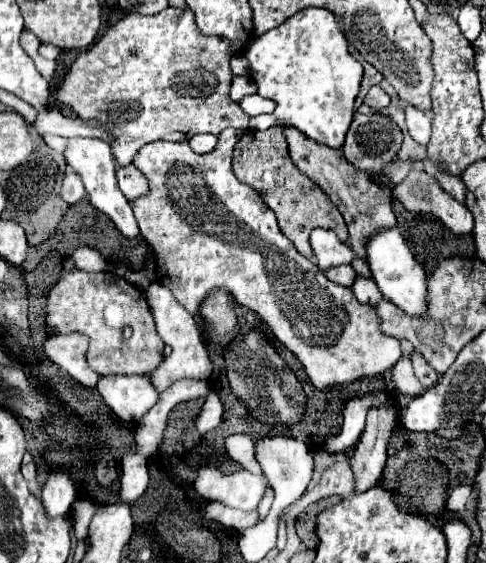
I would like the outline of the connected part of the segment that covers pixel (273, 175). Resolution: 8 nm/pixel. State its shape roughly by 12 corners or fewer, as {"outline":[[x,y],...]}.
{"outline":[[282,126],[248,130],[234,174],[260,192],[282,234],[312,258],[310,232],[348,230],[290,160]]}

